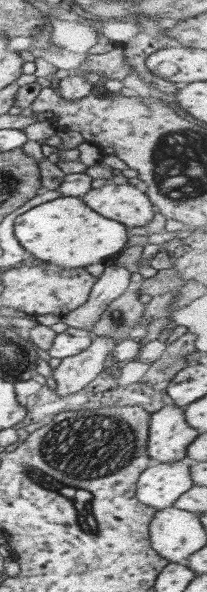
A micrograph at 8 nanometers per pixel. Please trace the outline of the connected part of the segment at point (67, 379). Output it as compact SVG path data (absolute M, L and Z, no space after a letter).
M93 334L91 345L87 349L77 355L60 359L51 374L56 383L55 394L61 397L85 387L103 371L108 358L113 355L113 347L113 339Z

